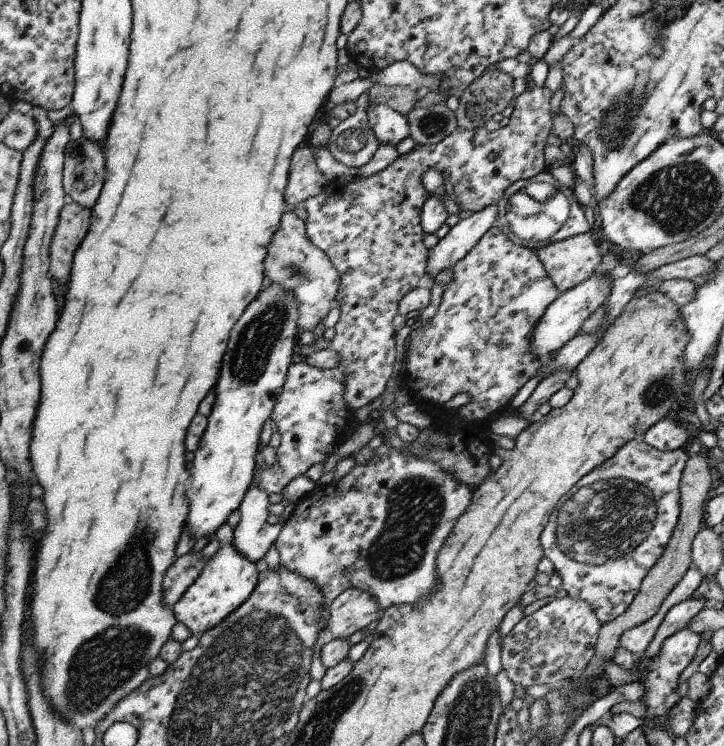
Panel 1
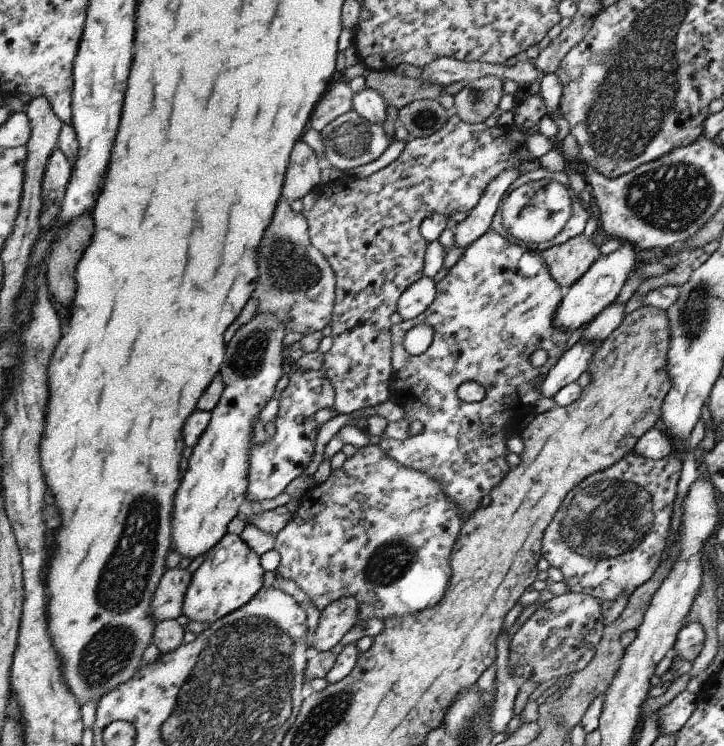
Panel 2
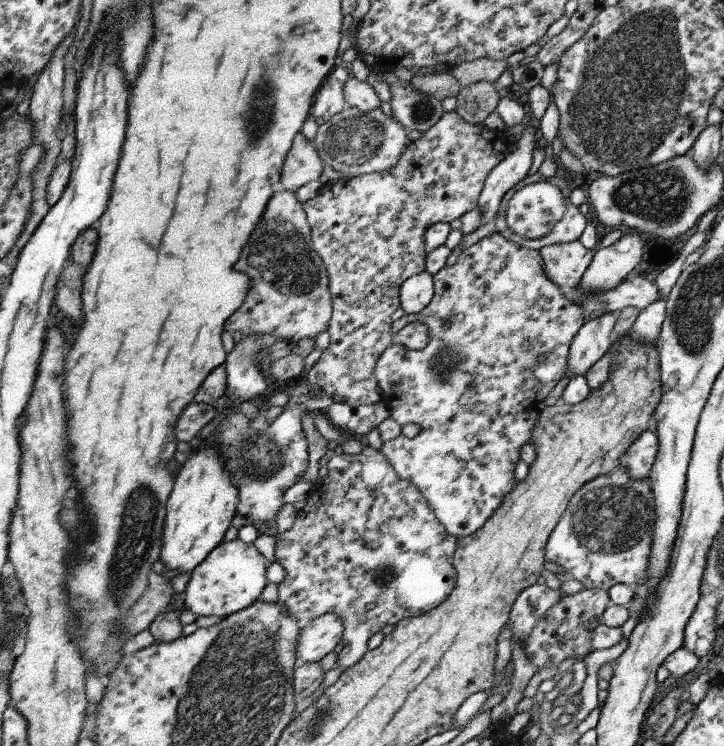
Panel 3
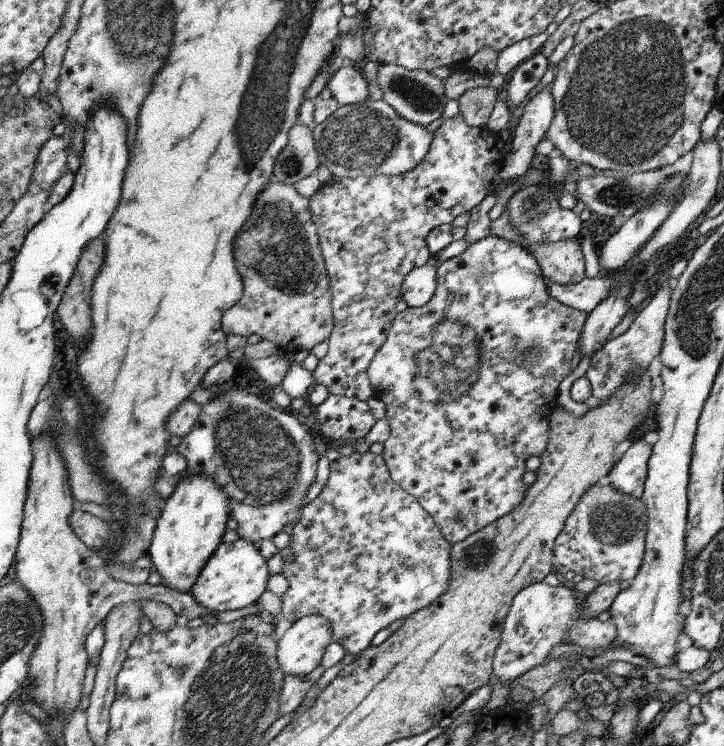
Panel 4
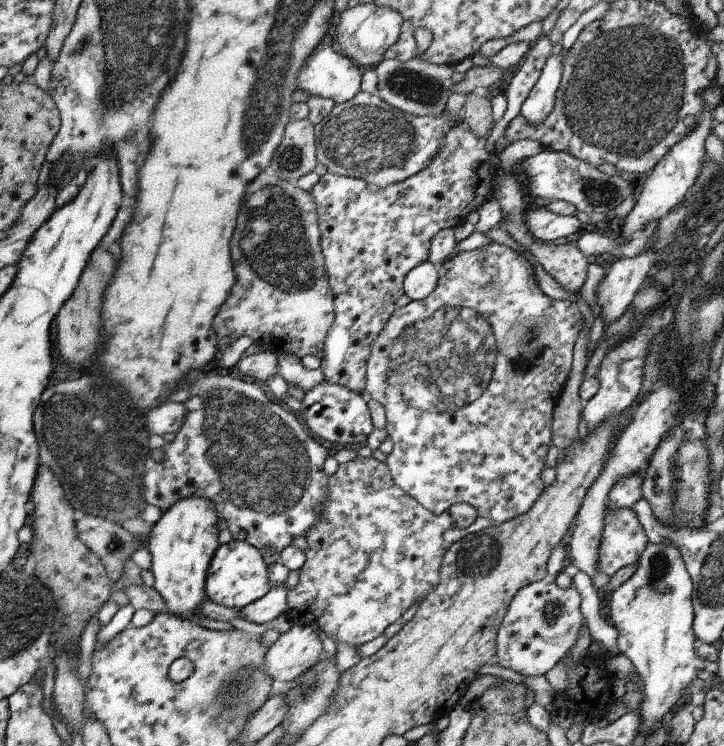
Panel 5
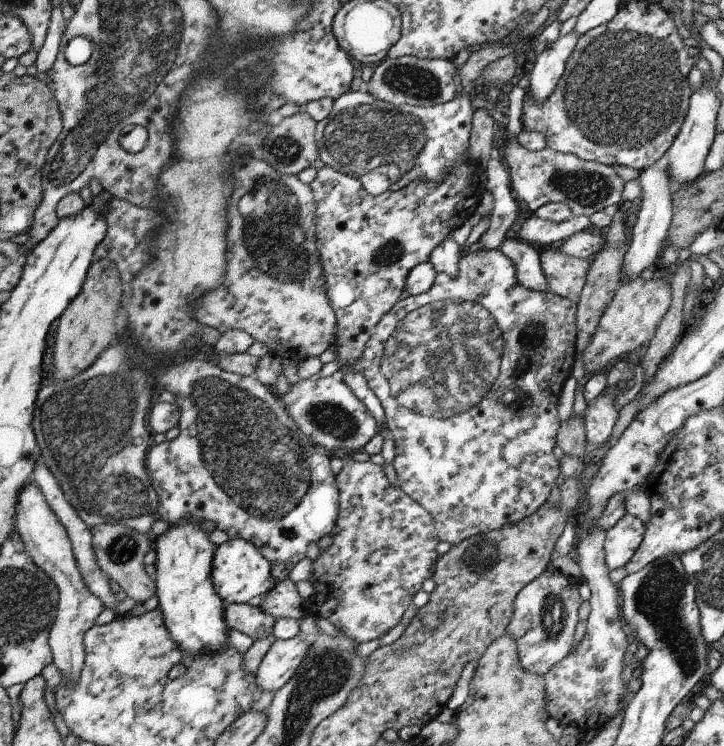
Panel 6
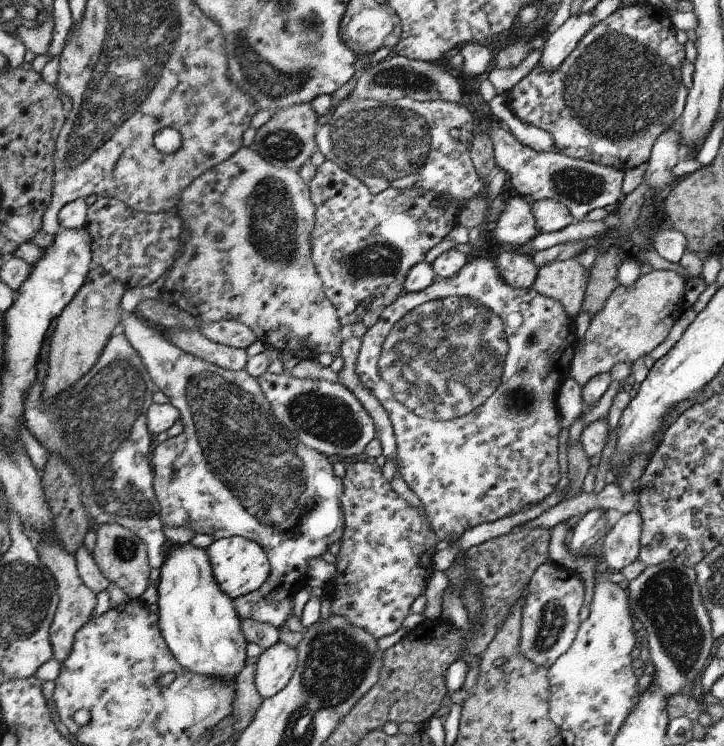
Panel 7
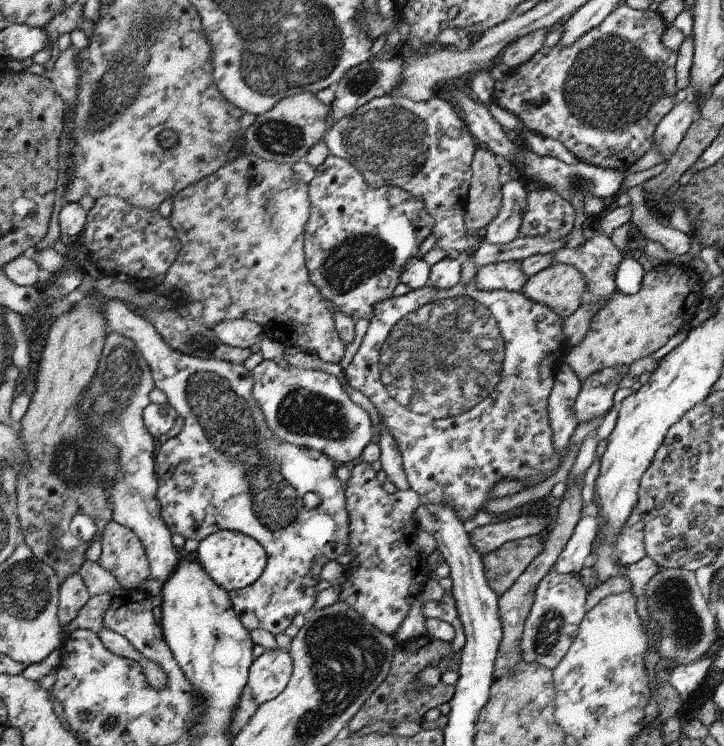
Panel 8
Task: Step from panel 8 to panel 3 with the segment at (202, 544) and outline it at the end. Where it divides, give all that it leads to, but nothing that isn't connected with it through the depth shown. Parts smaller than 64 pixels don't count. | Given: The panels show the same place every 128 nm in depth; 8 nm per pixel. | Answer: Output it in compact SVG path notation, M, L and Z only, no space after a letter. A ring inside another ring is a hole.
M239 538L222 541L192 571L192 576L185 589L183 606L196 616L225 617L248 608L260 599L262 590L269 583L266 579L268 567L266 557L254 546Z

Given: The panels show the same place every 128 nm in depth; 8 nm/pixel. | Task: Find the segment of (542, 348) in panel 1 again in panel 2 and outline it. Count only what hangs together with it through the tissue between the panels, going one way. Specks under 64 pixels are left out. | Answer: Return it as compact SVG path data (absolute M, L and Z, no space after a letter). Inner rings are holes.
M622 243L621 247L609 255L601 255L600 258L590 266L590 268L577 280L563 295L563 299L560 301L558 308L553 316L553 325L559 331L563 333L572 333L574 330L578 330L580 326L588 324L597 314L600 314L609 304L615 302L622 290L622 286L626 284L626 281L631 276L634 270L635 253L637 248L634 248L629 243Z

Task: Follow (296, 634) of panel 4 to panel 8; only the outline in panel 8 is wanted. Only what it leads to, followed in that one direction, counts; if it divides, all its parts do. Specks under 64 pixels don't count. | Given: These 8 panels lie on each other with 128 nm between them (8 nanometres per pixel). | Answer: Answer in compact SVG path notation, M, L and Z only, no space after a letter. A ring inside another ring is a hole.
M280 647L275 650L266 650L262 656L252 662L249 669L247 688L250 696L258 706L278 697L284 688L288 685L292 677L293 666L288 652L282 652Z

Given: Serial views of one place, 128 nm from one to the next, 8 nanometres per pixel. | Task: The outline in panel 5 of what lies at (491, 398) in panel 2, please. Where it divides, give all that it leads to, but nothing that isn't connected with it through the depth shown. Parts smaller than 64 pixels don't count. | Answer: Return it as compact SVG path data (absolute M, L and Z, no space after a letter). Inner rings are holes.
M492 242L473 251L459 251L440 264L437 271L439 274L437 287L430 293L430 296L419 301L411 301L404 307L398 307L387 320L378 338L371 344L364 393L367 398L377 400L385 408L385 431L393 442L392 452L387 454L385 462L390 469L393 481L405 493L434 514L441 515L458 503L468 503L477 510L477 517L471 525L459 525L444 532L443 539L454 544L469 534L486 532L488 527L498 526L528 512L542 494L545 486L540 474L545 469L544 461L552 445L554 407L557 405L570 374L573 348L583 328L583 317L576 303L559 301L542 292L536 284L533 264L524 256L524 253L501 243Z

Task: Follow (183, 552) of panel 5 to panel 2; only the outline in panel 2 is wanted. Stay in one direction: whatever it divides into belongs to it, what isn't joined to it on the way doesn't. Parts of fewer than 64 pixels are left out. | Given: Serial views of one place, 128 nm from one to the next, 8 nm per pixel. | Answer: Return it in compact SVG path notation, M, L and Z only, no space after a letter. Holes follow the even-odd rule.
M258 313L230 340L226 348L225 359L220 367L220 377L223 391L218 404L211 410L211 418L206 432L198 439L198 444L192 450L190 468L182 478L182 486L174 498L174 516L172 518L172 549L180 552L183 558L192 560L198 555L206 554L227 533L228 523L239 514L238 508L244 502L247 493L249 475L249 456L253 440L254 420L259 418L262 408L271 398L276 397L284 389L283 376L288 367L285 364L284 336L287 332L278 316L268 313Z

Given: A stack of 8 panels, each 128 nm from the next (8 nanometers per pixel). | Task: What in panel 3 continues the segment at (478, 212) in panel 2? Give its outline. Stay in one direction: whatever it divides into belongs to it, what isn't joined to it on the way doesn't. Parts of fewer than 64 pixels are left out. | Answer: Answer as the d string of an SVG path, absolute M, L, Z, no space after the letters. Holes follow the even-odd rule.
M525 126L525 131L515 141L515 152L507 153L504 160L489 172L477 202L482 216L480 225L492 224L504 194L528 175L533 163L533 150L539 143L538 129Z

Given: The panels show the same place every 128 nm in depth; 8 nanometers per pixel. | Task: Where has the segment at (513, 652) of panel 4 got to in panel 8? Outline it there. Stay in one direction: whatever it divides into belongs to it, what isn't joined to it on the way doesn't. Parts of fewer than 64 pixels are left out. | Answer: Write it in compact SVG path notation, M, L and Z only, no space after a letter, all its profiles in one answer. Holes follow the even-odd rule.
M552 568L550 574L540 580L521 640L521 656L526 664L540 664L552 671L556 669L574 643L579 626L587 614L585 603L588 594L586 586L575 574L558 574Z

